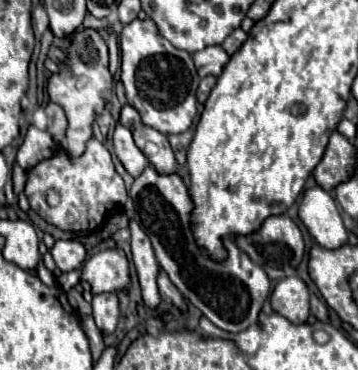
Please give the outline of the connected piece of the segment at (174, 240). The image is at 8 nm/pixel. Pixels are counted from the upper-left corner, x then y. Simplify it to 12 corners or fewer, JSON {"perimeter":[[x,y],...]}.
{"perimeter":[[178,175],[130,197],[156,261],[220,329],[258,323],[270,279],[236,243],[210,259]]}

